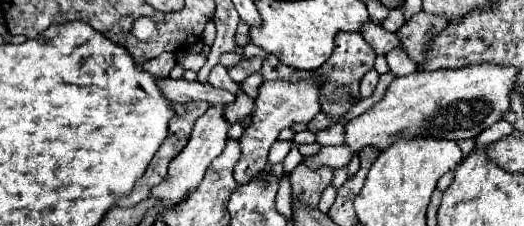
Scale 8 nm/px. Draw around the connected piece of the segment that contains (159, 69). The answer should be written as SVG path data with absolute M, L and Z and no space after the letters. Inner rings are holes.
M165 52L163 56L157 56L155 60L149 60L147 64L143 64L141 68L145 72L149 72L151 76L159 76L159 78L165 78L169 76L171 68L175 66L175 56L171 52Z

